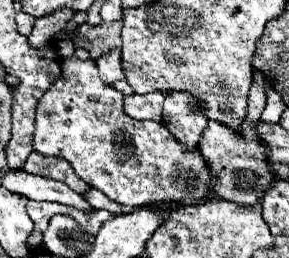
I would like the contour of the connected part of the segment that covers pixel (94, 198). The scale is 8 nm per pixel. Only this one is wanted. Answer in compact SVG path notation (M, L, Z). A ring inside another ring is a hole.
M88 187L88 193L84 193L84 199L94 207L94 209L106 209L106 211L112 211L112 213L130 213L134 209L130 207L122 207L122 205L116 205L114 201L110 201L104 193L100 193L98 189L92 189Z

